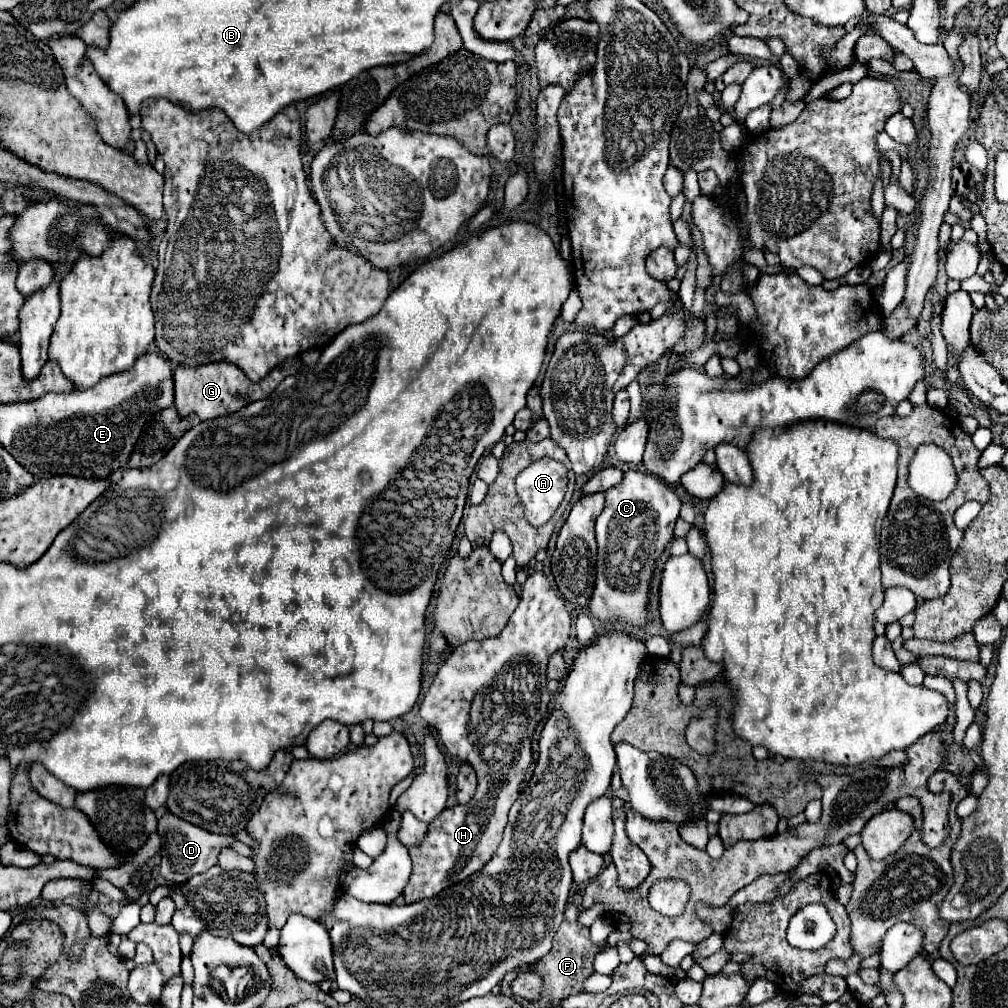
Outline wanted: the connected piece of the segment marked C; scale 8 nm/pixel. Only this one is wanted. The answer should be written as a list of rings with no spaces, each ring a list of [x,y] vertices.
[[[626,470],[624,480],[606,490],[606,508],[596,520],[596,586],[588,602],[592,616],[602,622],[626,622],[634,628],[646,626],[652,570],[664,548],[674,538],[674,522],[680,514],[680,506],[682,502],[672,488],[652,474],[638,470]]]

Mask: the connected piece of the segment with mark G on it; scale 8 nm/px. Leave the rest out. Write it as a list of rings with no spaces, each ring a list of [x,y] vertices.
[[[210,362],[210,364],[202,364],[202,366],[178,366],[174,370],[174,406],[178,408],[180,416],[188,416],[188,414],[198,414],[200,420],[212,420],[218,416],[226,416],[232,412],[242,410],[244,406],[248,406],[254,400],[262,400],[268,398],[274,388],[288,376],[288,372],[298,372],[300,370],[300,362],[284,362],[280,366],[276,366],[270,376],[262,382],[250,382],[246,378],[246,374],[232,362]]]

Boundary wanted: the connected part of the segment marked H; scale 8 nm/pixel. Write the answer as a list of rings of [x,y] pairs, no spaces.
[[[534,572],[524,582],[520,604],[510,616],[500,636],[484,638],[484,640],[468,640],[460,644],[454,650],[454,656],[450,656],[448,662],[444,662],[444,666],[438,670],[428,694],[420,704],[420,716],[428,724],[436,726],[438,736],[450,754],[454,754],[460,762],[466,762],[476,770],[478,790],[472,802],[468,802],[466,806],[456,804],[452,808],[446,808],[434,822],[430,822],[426,838],[418,846],[410,848],[412,874],[402,892],[406,904],[432,898],[444,888],[478,872],[498,848],[506,826],[508,810],[518,798],[522,782],[526,780],[526,770],[532,762],[530,738],[540,718],[546,718],[550,710],[552,698],[550,692],[546,690],[546,662],[550,654],[554,654],[558,648],[566,644],[570,636],[570,626],[572,626],[572,618],[560,594],[554,590],[542,572]]]

